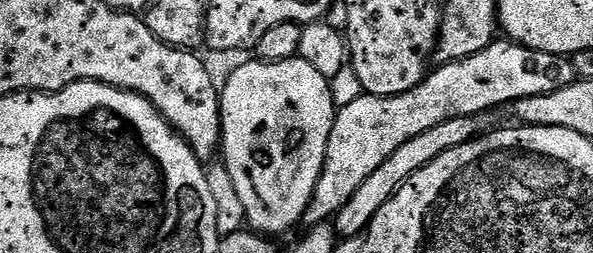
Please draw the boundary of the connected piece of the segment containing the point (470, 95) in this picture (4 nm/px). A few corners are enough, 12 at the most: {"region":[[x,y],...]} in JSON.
{"region":[[494,40],[394,97],[336,110],[306,226],[407,139],[553,93],[568,60]]}

